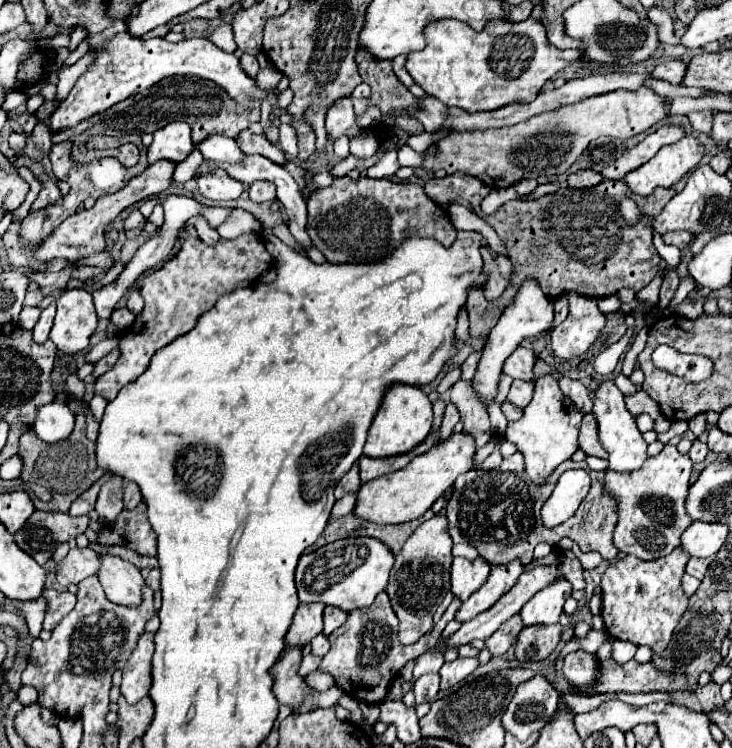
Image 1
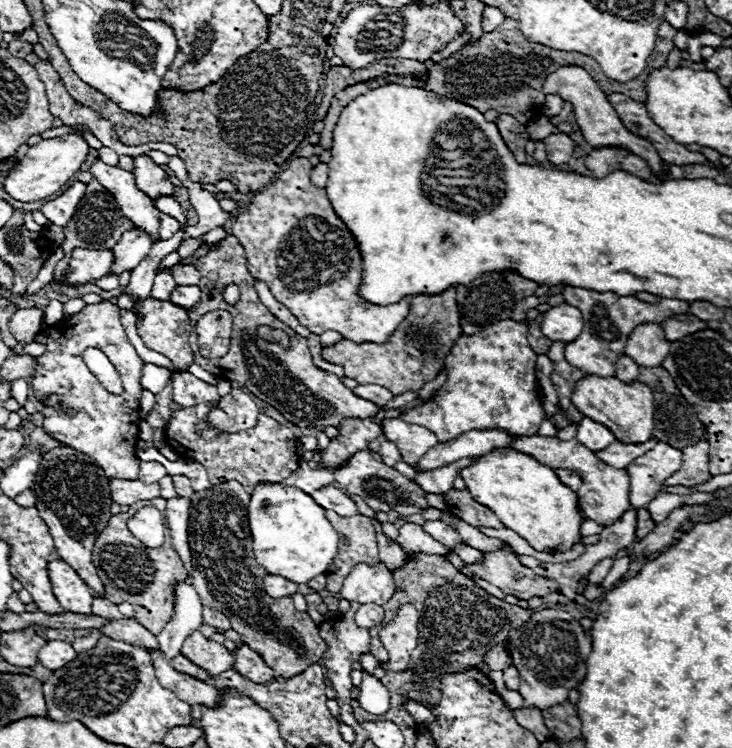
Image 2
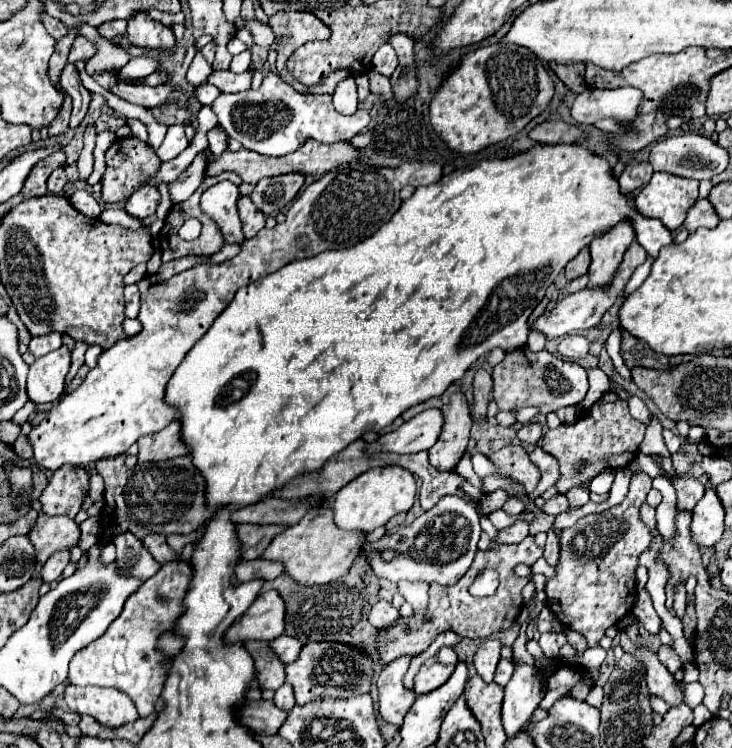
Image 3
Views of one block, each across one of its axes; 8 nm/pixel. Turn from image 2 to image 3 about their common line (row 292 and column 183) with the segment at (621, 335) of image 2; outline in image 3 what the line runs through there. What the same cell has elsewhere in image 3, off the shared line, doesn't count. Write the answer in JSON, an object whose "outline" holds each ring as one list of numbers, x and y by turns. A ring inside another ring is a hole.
{"outline":[[168,562,144,586,128,598,122,614,110,624,108,632,80,650,70,662,68,680,74,686,108,686,128,694,140,716,154,712,154,702,160,698,166,672,172,658,156,650,156,642,164,632,176,630,178,618,184,614,184,596,190,588,192,568,186,562]]}

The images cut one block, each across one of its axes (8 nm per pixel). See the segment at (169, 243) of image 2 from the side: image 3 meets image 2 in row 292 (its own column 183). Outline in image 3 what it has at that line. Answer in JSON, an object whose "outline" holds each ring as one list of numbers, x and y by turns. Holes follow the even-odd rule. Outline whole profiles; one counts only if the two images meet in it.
{"outline":[[172,124,168,128,168,134,162,142,162,146,156,150,158,158,164,162,164,160,172,160,176,158,184,148,188,146,188,138,184,136,184,126,182,124]]}

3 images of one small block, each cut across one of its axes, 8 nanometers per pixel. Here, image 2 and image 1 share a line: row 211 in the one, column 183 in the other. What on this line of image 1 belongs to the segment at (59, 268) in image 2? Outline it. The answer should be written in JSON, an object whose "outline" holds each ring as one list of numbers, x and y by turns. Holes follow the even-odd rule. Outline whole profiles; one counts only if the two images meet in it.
{"outline":[[174,76,174,78,166,78,166,80,158,82,156,86,152,86,150,90,146,90,142,94,130,96,130,98,114,104,110,110,104,110,74,128,56,132,52,136,52,142,58,144,64,140,72,140,74,148,84,152,84,142,90,136,98,136,98,134,124,136,124,134,132,134,132,132,140,132,140,134,156,132,170,122,184,120,192,128,194,144,198,144,198,142,202,142,202,138,210,136,210,134,226,134,230,138,236,138,242,130,246,130,252,124,252,120,258,120,258,116,260,116,260,110,256,110,252,106,242,108,226,94,226,90,222,90,218,84,214,84,210,80]]}

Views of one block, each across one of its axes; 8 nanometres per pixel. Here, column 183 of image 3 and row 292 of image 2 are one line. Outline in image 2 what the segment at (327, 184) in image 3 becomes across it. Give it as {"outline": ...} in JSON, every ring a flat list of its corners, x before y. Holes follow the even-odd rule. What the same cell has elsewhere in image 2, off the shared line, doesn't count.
{"outline":[[292,158,292,160,288,160,286,166,284,166,284,170,276,176,276,180,274,180,272,184,268,184,262,192,258,192,258,194,254,196,254,200,250,202,250,206,234,218,230,232,232,232,232,236,238,238,238,242,240,242,242,248,244,248,250,274,252,274,254,278,264,280,264,282,270,286,272,294,274,294,274,296,300,320,300,324,306,326,310,332,322,334,322,332,326,332,326,330,336,330,338,334,342,334,344,338,348,338,348,340,352,340,352,342,384,342,384,340,388,340,388,336,398,328,398,324,408,316,408,312,410,312,410,298,402,298,400,302,388,304,388,306,376,306,376,304,366,302,366,300,360,296,360,286,362,286,362,254,360,254,360,248,358,248,352,232,348,230,348,226,336,216,332,204,328,202,326,190,322,190,322,188,318,188,318,186,312,184,310,172,312,172,310,160,306,160,306,158]]}

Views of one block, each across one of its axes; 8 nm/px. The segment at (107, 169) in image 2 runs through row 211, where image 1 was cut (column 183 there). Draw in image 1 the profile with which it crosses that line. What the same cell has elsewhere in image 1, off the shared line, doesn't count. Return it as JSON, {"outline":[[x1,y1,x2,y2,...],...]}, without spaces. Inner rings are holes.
{"outline":[[172,122,154,132,154,140,148,146,148,164,158,160,180,162,192,152,192,148,190,126,186,126,186,122]]}

